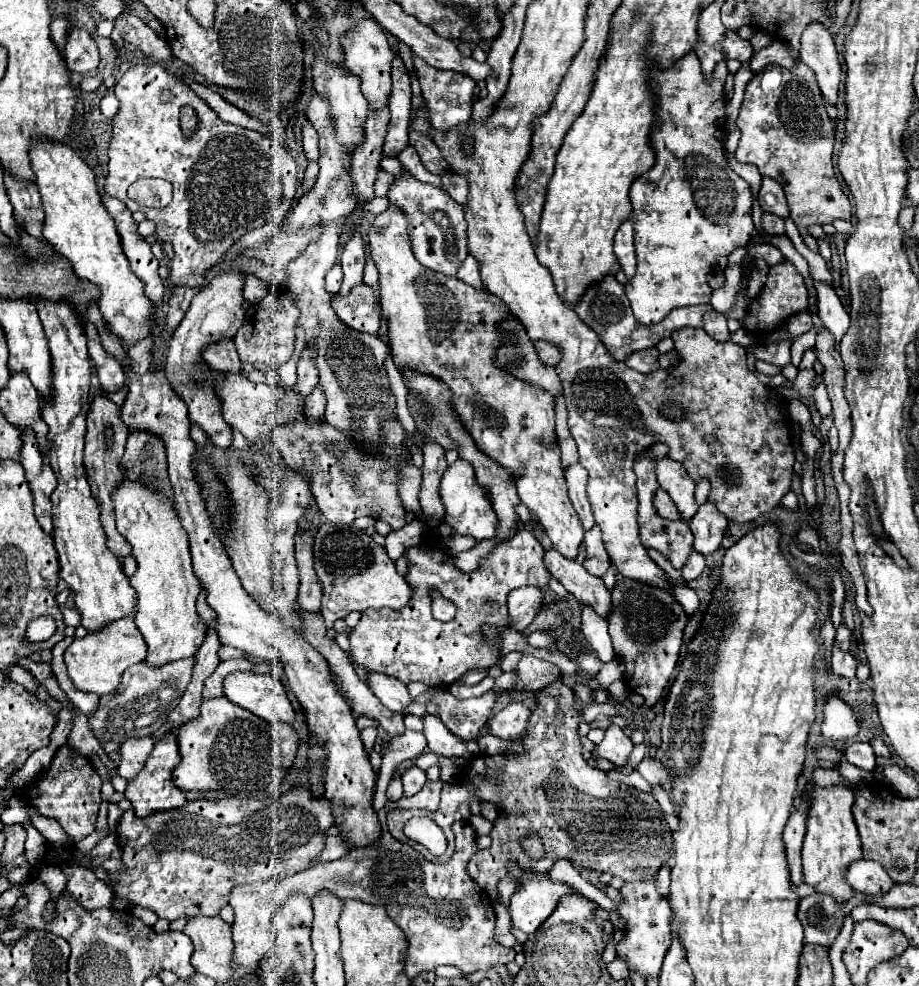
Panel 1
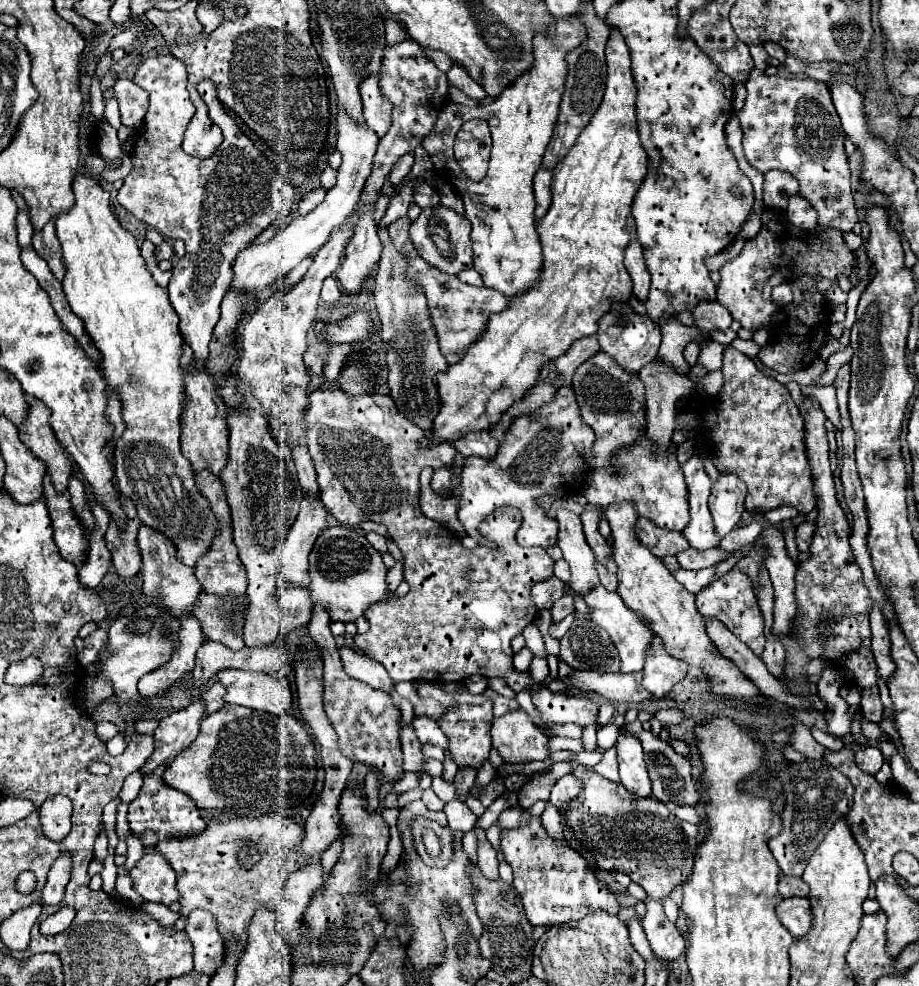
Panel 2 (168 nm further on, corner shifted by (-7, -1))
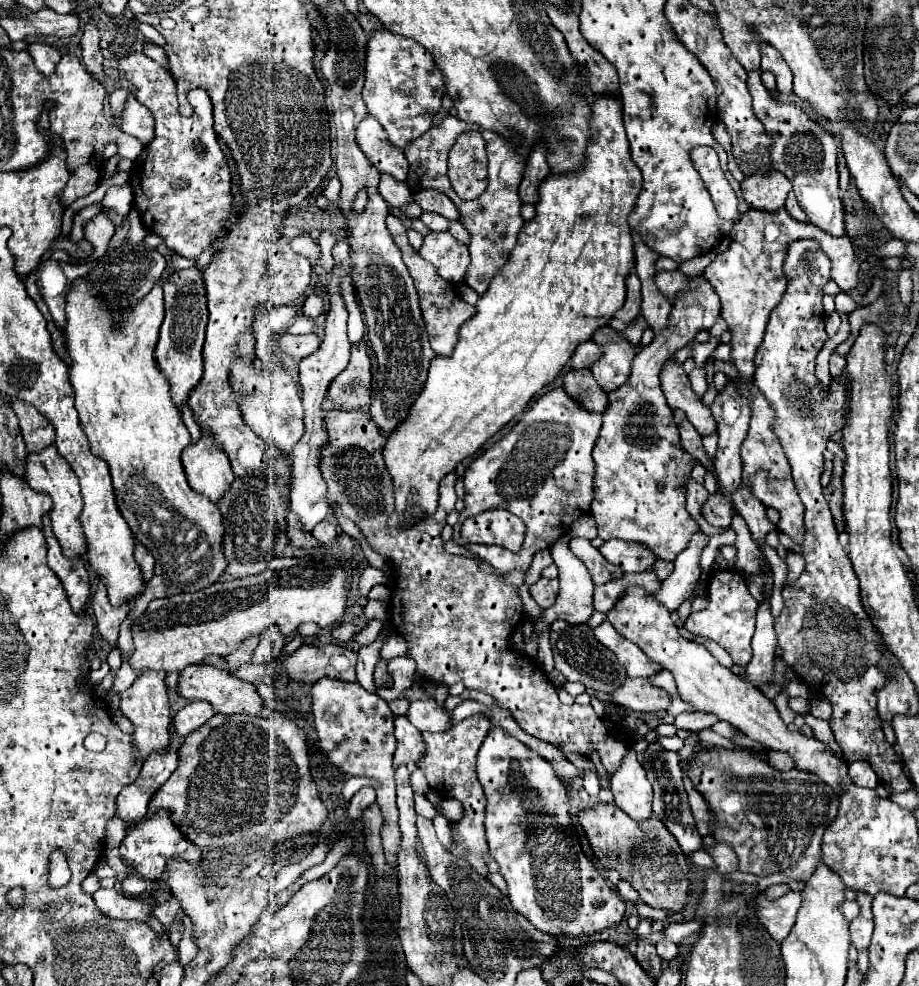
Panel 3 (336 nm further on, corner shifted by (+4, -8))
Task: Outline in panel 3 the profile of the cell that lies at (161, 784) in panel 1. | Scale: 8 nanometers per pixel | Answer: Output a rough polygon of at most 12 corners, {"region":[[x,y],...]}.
{"region":[[168,811],[128,825],[120,857],[158,881],[168,857],[196,863],[202,851]]}

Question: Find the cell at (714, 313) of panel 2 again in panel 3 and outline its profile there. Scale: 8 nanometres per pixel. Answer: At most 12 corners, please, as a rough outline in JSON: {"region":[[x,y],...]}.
{"region":[[704,277],[608,393],[594,445],[598,535],[674,561],[698,529],[692,455],[660,389],[708,331]]}

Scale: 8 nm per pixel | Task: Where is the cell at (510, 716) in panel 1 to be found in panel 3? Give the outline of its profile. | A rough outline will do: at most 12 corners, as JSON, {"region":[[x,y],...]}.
{"region":[[492,727],[478,751],[512,907],[578,937],[626,903],[582,853],[550,763]]}

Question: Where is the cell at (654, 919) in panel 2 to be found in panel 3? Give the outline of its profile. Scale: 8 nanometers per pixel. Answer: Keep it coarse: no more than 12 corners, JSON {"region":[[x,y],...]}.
{"region":[[672,941],[656,943],[656,953],[664,961],[678,955]]}

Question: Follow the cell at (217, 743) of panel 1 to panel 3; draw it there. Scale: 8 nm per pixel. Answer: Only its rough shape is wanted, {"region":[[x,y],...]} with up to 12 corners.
{"region":[[216,713],[146,815],[200,849],[318,831],[306,735]]}

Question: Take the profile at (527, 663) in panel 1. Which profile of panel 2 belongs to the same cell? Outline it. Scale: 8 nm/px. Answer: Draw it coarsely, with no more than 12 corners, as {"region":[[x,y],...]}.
{"region":[[643,672],[575,674],[565,680],[613,704],[639,704],[651,694]]}

